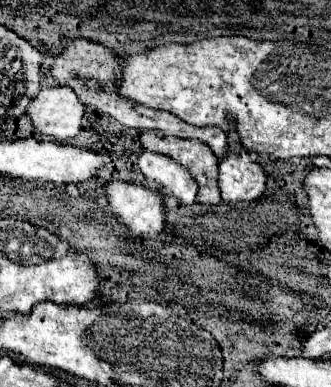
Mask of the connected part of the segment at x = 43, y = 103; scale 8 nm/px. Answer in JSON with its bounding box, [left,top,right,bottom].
[28,86,86,144]

